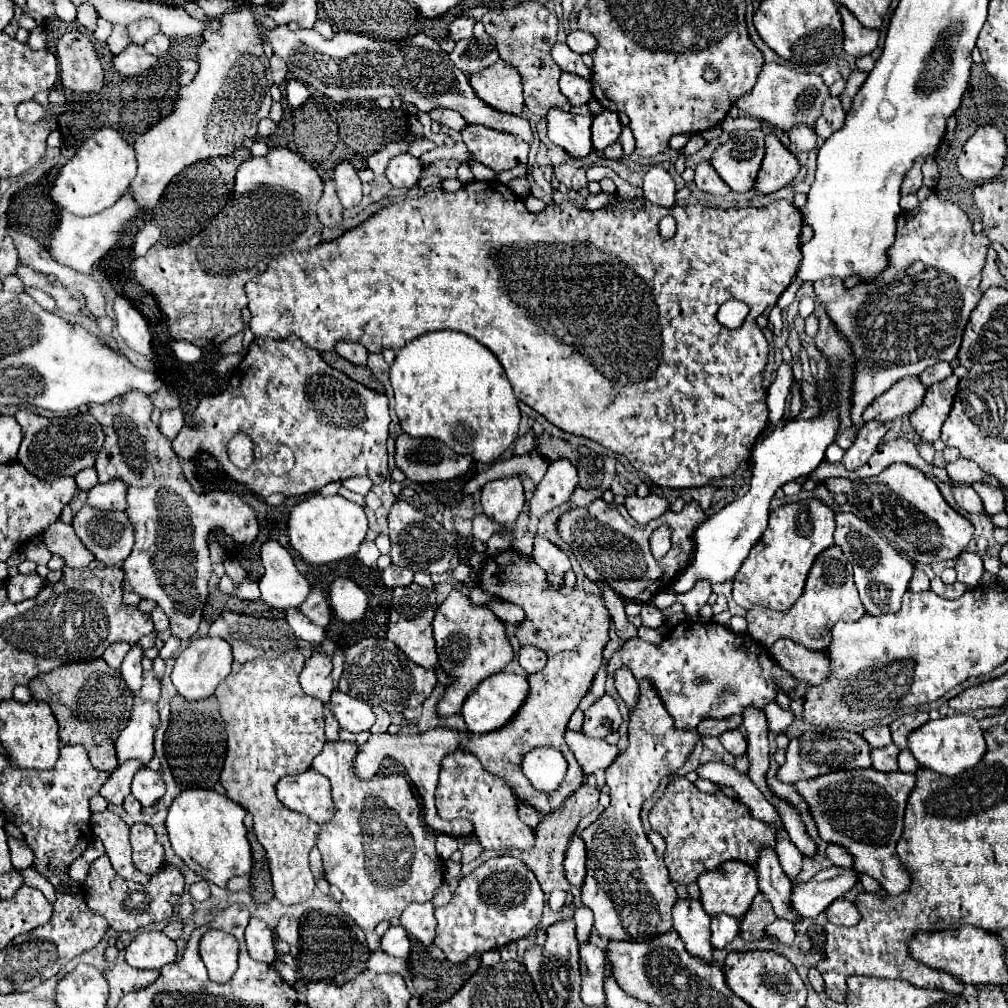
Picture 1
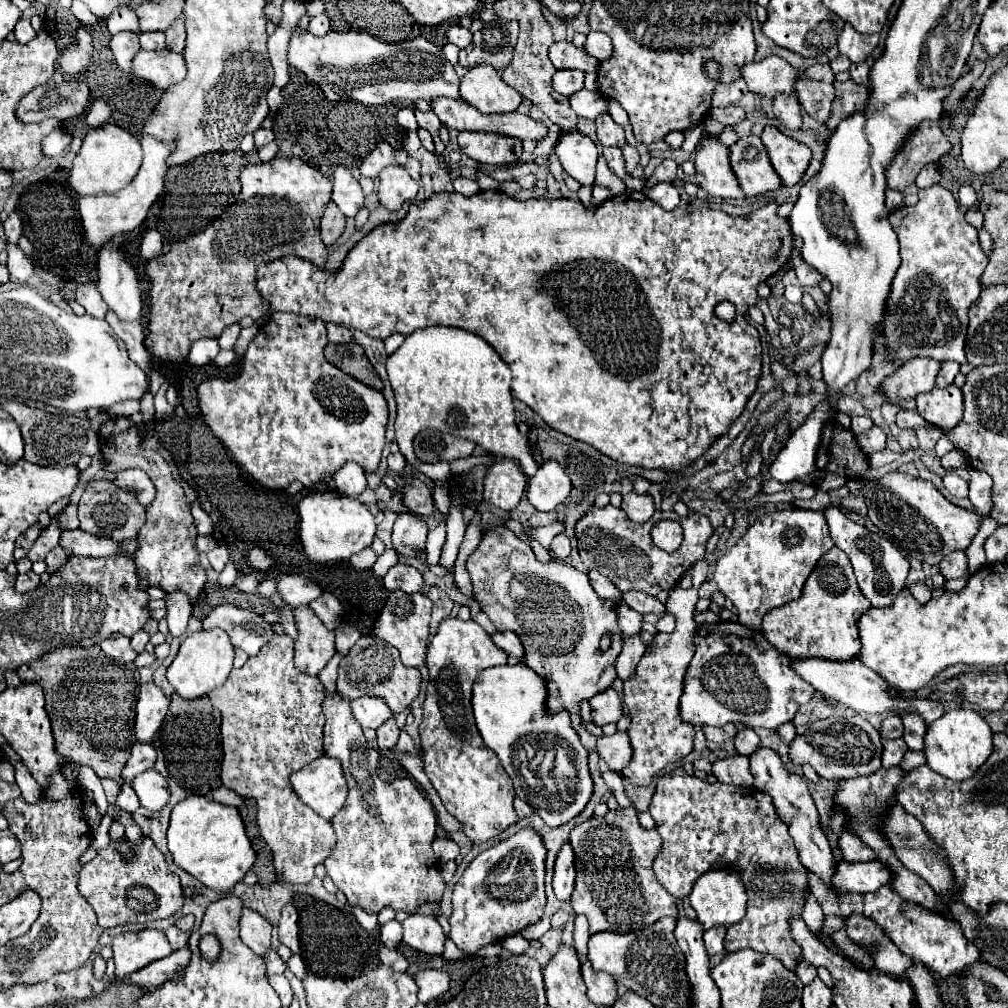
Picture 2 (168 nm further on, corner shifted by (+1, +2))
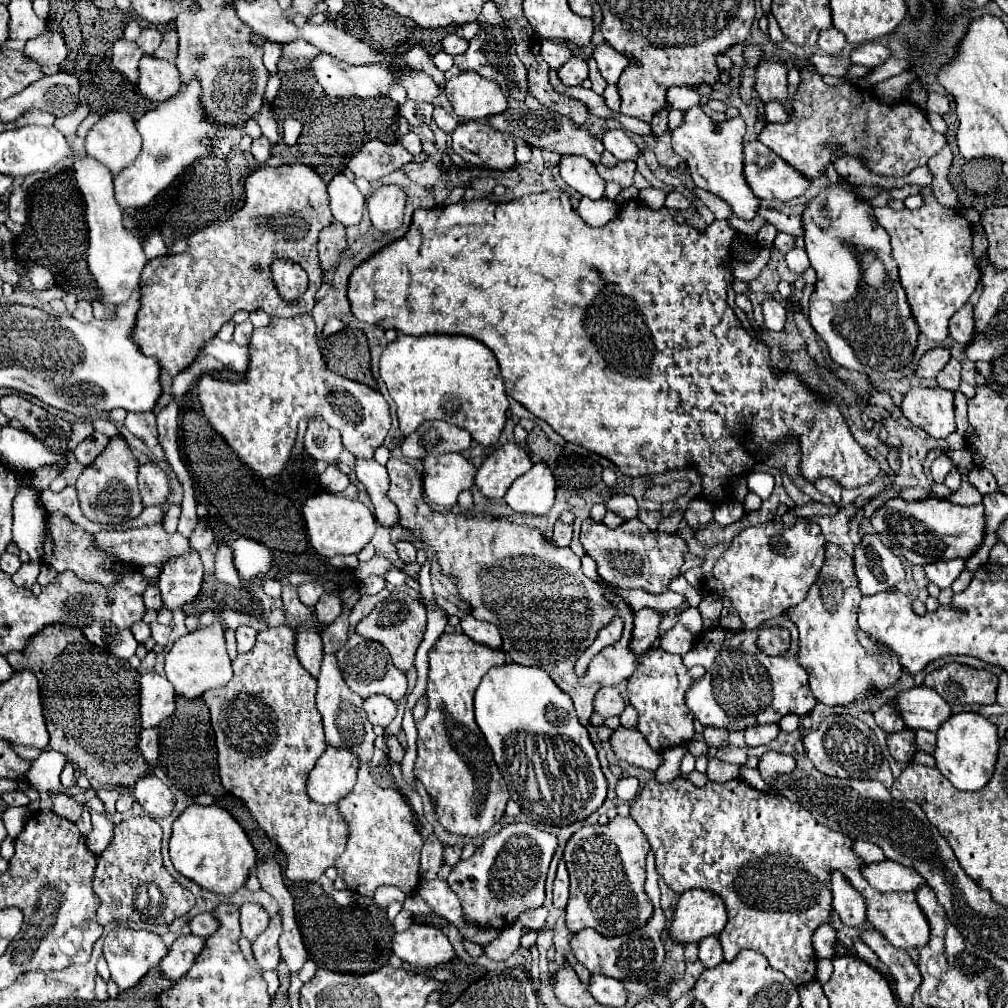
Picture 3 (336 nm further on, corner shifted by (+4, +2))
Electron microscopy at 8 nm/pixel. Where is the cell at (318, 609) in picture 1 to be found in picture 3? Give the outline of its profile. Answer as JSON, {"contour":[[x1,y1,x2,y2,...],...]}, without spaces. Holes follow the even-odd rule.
{"contour":[[324,594,324,596,318,600,318,604,314,606,314,614,320,618,322,624,330,626,330,624,338,618,340,608,342,608,342,602,340,602,338,596,334,596,334,594]]}

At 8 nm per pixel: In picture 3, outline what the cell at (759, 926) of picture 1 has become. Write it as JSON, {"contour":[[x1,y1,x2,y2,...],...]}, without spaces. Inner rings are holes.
{"contour":[[682,778,668,784,648,780,632,804,630,816,656,852,656,870,670,890,682,894,688,888,704,888,716,892,724,900,728,924,718,938,724,948,726,962,732,962,740,950,750,948,764,954,770,966,786,974,786,978,796,986,814,982,816,952,812,948,812,934,820,924,828,924,832,916,832,870,840,870,842,876,864,896,868,922,872,922,872,926,888,938,892,946,906,950,928,942,930,928,916,902,916,894,878,894,878,890,874,890,860,872,866,862,854,854,854,840,850,836,816,822,806,808,790,802,788,798,754,790,742,778,732,778,724,784,708,780,702,788,696,788]]}

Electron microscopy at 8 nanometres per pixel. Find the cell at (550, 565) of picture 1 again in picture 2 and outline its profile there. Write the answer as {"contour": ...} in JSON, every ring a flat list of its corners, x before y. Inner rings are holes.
{"contour":[[557,534,553,538,553,544,551,544,551,556,555,560,567,560,569,558,569,552,571,552,571,546,569,546,569,538,565,534]]}

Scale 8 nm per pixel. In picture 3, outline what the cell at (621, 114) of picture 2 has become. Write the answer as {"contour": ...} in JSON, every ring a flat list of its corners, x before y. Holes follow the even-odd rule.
{"contour":[[608,85,603,97,611,110,620,112,621,99,616,85]]}

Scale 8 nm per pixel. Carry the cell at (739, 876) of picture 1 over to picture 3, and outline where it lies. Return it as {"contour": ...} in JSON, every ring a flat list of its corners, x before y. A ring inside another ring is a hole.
{"contour":[[686,890,676,902,668,936,686,946,698,944,706,936,718,936,726,926,726,906,722,898,708,890]]}

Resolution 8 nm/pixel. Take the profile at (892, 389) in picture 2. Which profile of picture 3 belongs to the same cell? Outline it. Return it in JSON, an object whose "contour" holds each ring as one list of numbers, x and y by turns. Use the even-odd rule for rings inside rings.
{"contour":[[938,346,938,348,928,350,928,352,922,356,920,364,918,364,916,376,920,376,920,378,936,378,936,374,948,364,950,358,952,358,952,356,950,356,950,350,944,348,944,346]]}

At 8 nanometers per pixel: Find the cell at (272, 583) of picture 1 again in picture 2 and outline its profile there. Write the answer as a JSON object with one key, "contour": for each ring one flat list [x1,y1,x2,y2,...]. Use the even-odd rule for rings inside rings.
{"contour":[[279,574,277,576,277,594,281,596,281,600,287,606,299,608,299,606,307,606,313,598,319,598,321,588,303,576]]}

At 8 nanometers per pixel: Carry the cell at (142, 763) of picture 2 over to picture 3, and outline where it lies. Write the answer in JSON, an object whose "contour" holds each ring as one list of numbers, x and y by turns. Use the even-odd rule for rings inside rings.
{"contour":[[144,728,142,730,140,750,142,750,142,756,146,758,148,764,156,762,156,758,158,758,158,730,156,728]]}

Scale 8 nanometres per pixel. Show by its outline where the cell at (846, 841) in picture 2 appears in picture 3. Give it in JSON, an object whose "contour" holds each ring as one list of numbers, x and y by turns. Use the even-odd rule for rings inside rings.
{"contour":[[856,840,856,842,854,842,854,852,856,852,866,864,874,864,874,862,884,862,884,860,886,860,882,848,880,848,878,844,872,844,872,842]]}

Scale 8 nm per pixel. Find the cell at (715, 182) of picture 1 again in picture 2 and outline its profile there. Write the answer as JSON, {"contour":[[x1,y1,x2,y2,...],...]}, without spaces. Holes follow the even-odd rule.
{"contour":[[715,138,703,142,707,144,695,152,697,184,711,196,743,198,745,194,741,194,737,178,733,178,733,172,729,172,729,148,721,146]]}

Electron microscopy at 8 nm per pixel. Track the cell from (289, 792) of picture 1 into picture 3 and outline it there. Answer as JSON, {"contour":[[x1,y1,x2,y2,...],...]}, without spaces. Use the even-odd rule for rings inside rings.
{"contour":[[328,746,308,778,308,796,318,804,334,804,356,784,358,756,350,750]]}

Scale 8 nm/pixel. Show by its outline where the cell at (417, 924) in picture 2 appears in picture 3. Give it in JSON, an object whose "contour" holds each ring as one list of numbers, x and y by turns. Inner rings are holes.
{"contour":[[412,924,408,930,394,934,392,950,402,962,426,970,446,964,456,956,442,930,424,924]]}

